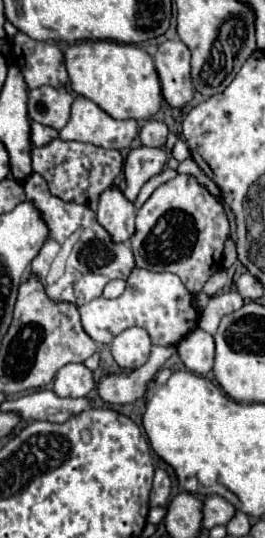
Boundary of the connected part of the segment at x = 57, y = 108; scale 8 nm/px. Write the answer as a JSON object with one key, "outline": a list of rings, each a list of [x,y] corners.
{"outline":[[[37,87],[29,91],[29,117],[41,125],[49,125],[53,129],[63,129],[69,121],[73,97],[65,89],[55,87]]]}

